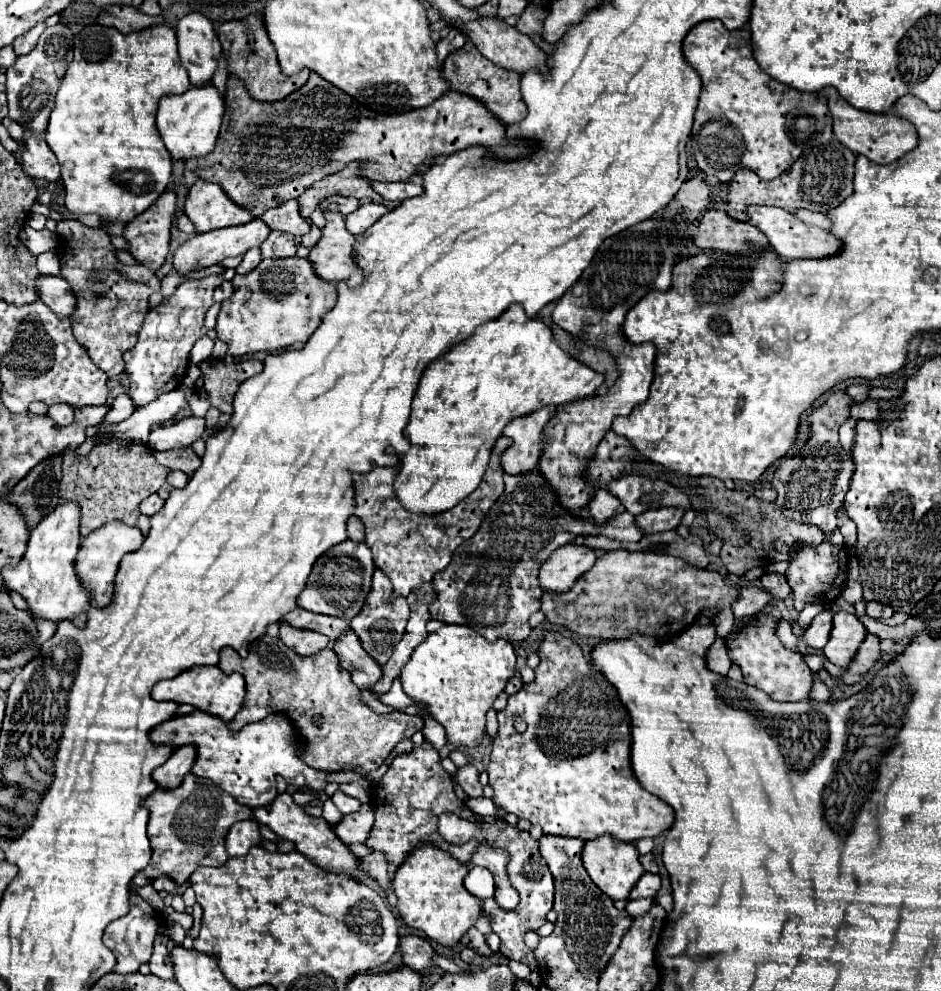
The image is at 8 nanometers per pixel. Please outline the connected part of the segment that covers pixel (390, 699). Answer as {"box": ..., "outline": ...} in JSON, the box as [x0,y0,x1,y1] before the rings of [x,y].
{"box":[380,680,414,708],"outline":[[[400,680],[394,682],[394,688],[390,692],[386,692],[386,696],[380,696],[380,700],[384,704],[390,704],[394,708],[406,708],[406,706],[414,706],[414,702],[410,702],[410,698],[406,698],[406,694],[402,694],[402,684]]]}

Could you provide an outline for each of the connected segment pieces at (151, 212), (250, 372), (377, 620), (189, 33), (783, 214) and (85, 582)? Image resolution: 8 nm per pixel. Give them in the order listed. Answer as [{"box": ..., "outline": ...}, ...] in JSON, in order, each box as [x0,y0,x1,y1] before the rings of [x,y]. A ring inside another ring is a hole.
[{"box":[124,192,176,272],"outline":[[[164,192],[150,208],[124,226],[124,240],[136,262],[158,272],[166,260],[170,244],[170,226],[176,212],[176,194]]]},{"box":[200,358,262,414],"outline":[[[208,358],[200,362],[200,370],[202,370],[200,392],[222,414],[232,414],[232,400],[238,386],[244,380],[256,376],[262,370],[262,362],[256,358],[248,358],[226,364],[220,358]]]},{"box":[350,570,410,666],"outline":[[[376,570],[374,572],[374,580],[372,580],[372,590],[360,610],[358,616],[354,616],[350,620],[350,628],[352,632],[360,638],[362,642],[362,648],[380,664],[384,666],[396,644],[402,640],[402,634],[404,634],[404,628],[406,628],[406,622],[408,622],[408,616],[410,616],[410,610],[408,610],[408,602],[406,598],[394,598],[392,600],[392,586],[390,586],[390,580],[380,572]]]},{"box":[176,12,222,86],"outline":[[[192,12],[178,22],[176,36],[180,60],[188,70],[190,84],[204,86],[212,80],[222,56],[222,48],[212,22],[204,14]]]},{"box":[748,206,842,260],"outline":[[[750,206],[748,216],[750,216],[752,224],[758,226],[766,234],[766,238],[770,240],[770,244],[774,246],[774,250],[778,252],[778,256],[782,256],[784,260],[796,260],[796,258],[830,258],[830,256],[836,256],[842,250],[842,240],[836,238],[836,236],[832,236],[832,232],[822,230],[818,226],[804,224],[794,214],[790,214],[790,212],[782,210],[782,208]]]},{"box":[74,522,144,608],"outline":[[[106,522],[106,526],[94,530],[88,538],[82,540],[80,550],[74,558],[74,566],[76,566],[76,574],[80,584],[90,592],[90,598],[96,606],[104,608],[110,604],[112,594],[114,594],[114,576],[118,570],[118,564],[122,560],[124,554],[134,552],[142,546],[144,536],[136,526],[126,526],[124,522]]]}]

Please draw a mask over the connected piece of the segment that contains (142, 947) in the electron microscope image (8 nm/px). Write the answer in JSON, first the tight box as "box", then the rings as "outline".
{"box":[104,894,160,974],"outline":[[[132,894],[128,914],[110,922],[104,932],[104,944],[116,956],[114,972],[130,974],[130,972],[136,972],[142,964],[148,964],[150,956],[152,956],[152,948],[154,948],[154,938],[160,932],[158,928],[160,928],[160,924],[158,924],[158,916],[156,916],[154,908],[148,902],[144,902],[138,894]]]}

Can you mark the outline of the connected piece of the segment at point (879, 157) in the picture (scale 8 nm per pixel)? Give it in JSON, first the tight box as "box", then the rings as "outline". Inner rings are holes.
{"box":[820,88,918,164],"outline":[[[824,88],[820,96],[828,98],[828,106],[834,118],[834,136],[838,142],[842,142],[846,148],[850,148],[854,154],[862,154],[870,158],[876,164],[890,164],[898,158],[902,158],[906,152],[914,150],[918,146],[918,134],[916,128],[900,118],[898,114],[870,114],[864,110],[858,110],[850,106],[834,88]]]}

